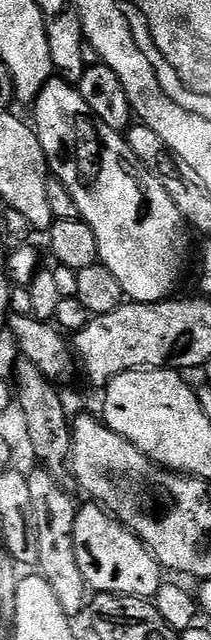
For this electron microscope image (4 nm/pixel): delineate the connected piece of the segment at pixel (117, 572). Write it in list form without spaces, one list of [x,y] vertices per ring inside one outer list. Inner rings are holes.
[[[95,505],[81,506],[74,521],[74,553],[78,557],[78,569],[93,592],[105,595],[133,595],[139,599],[151,600],[158,593],[162,582],[162,568],[151,551],[124,526],[112,518],[108,512]]]

